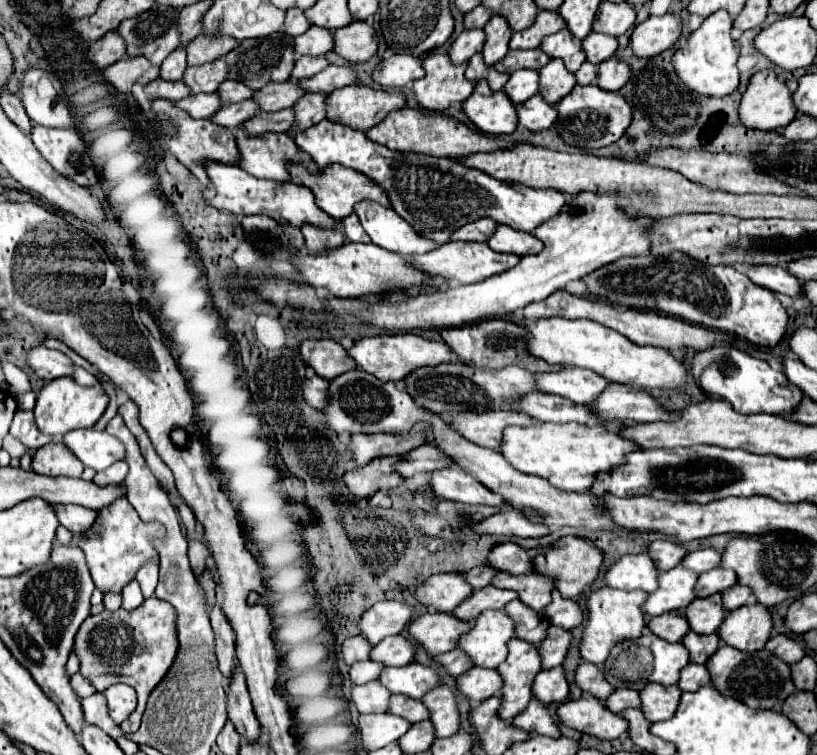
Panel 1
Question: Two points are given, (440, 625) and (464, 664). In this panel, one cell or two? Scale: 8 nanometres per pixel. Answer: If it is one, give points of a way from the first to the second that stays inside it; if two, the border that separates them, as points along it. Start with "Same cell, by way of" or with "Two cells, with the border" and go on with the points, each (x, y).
Two cells, with the border (433, 656), (438, 656), (442, 653), (447, 653), (448, 651), (452, 651), (452, 649), (458, 648)

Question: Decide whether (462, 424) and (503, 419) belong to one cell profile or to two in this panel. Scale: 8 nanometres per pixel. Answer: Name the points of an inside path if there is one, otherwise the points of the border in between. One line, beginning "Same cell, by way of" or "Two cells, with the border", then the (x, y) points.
Same cell, by way of (482, 419)

